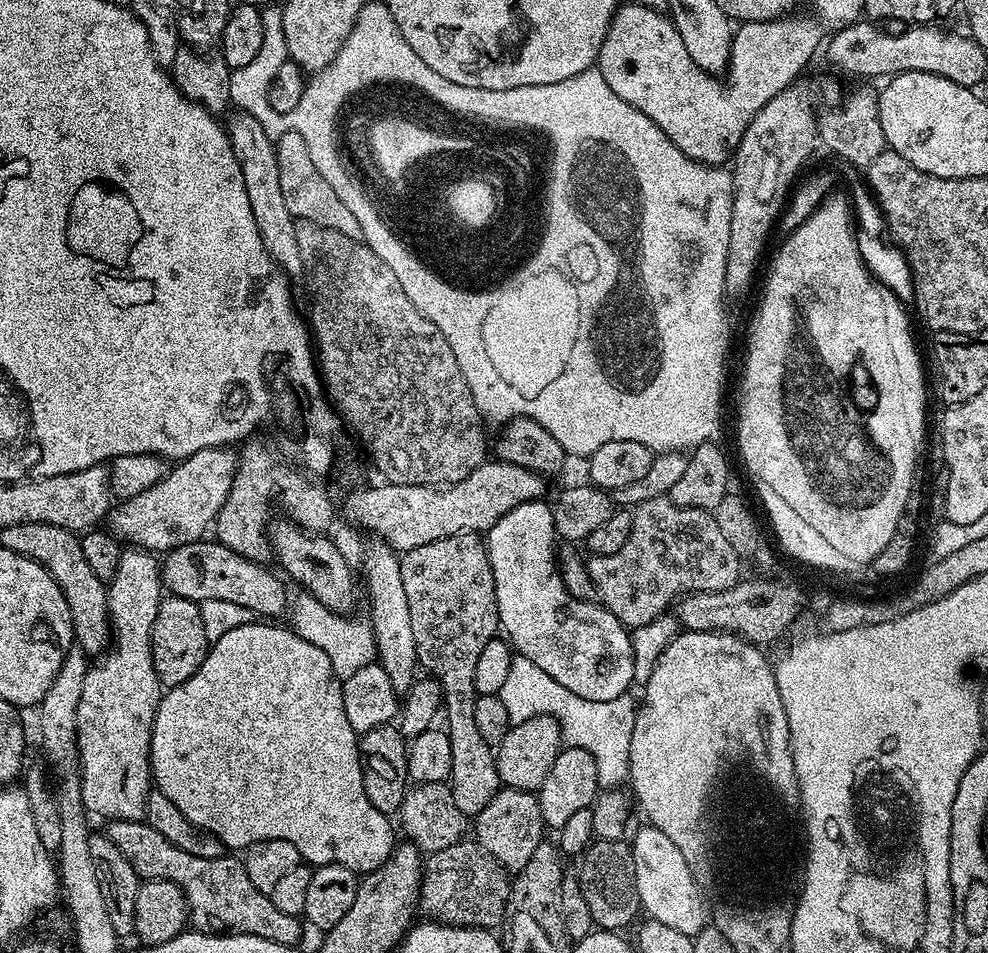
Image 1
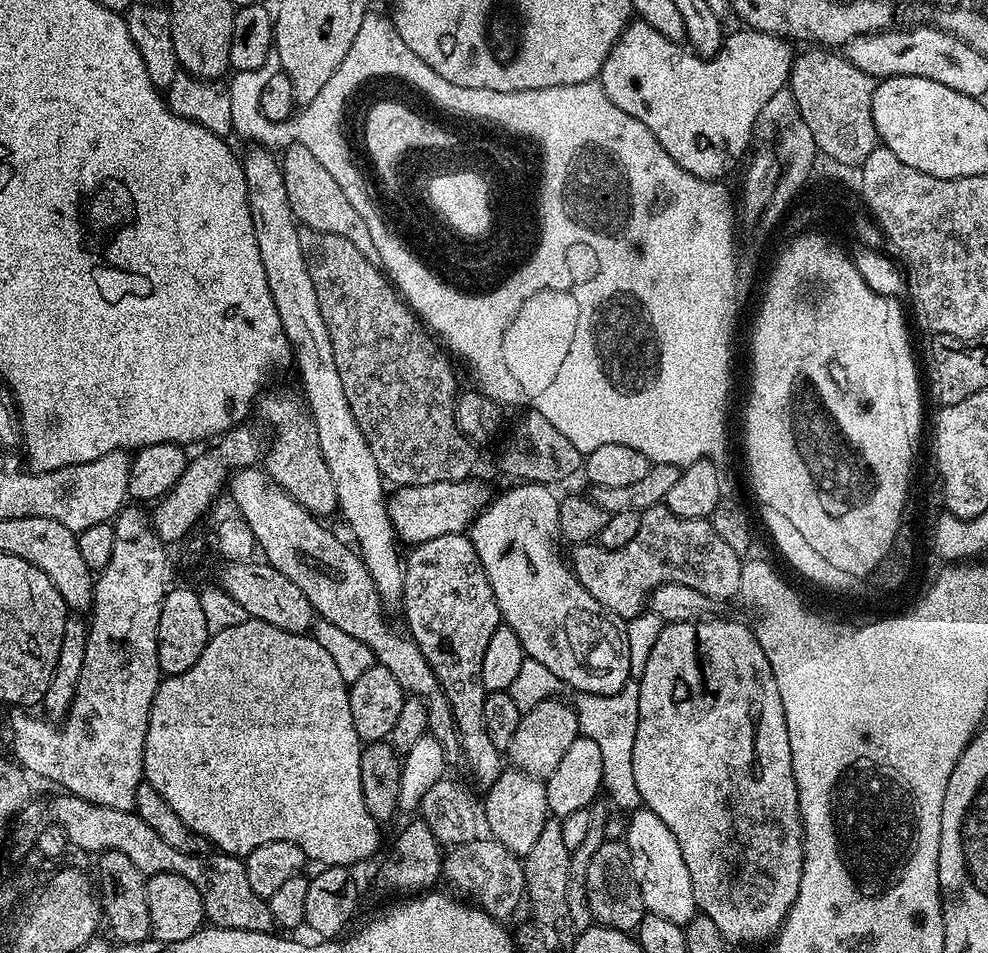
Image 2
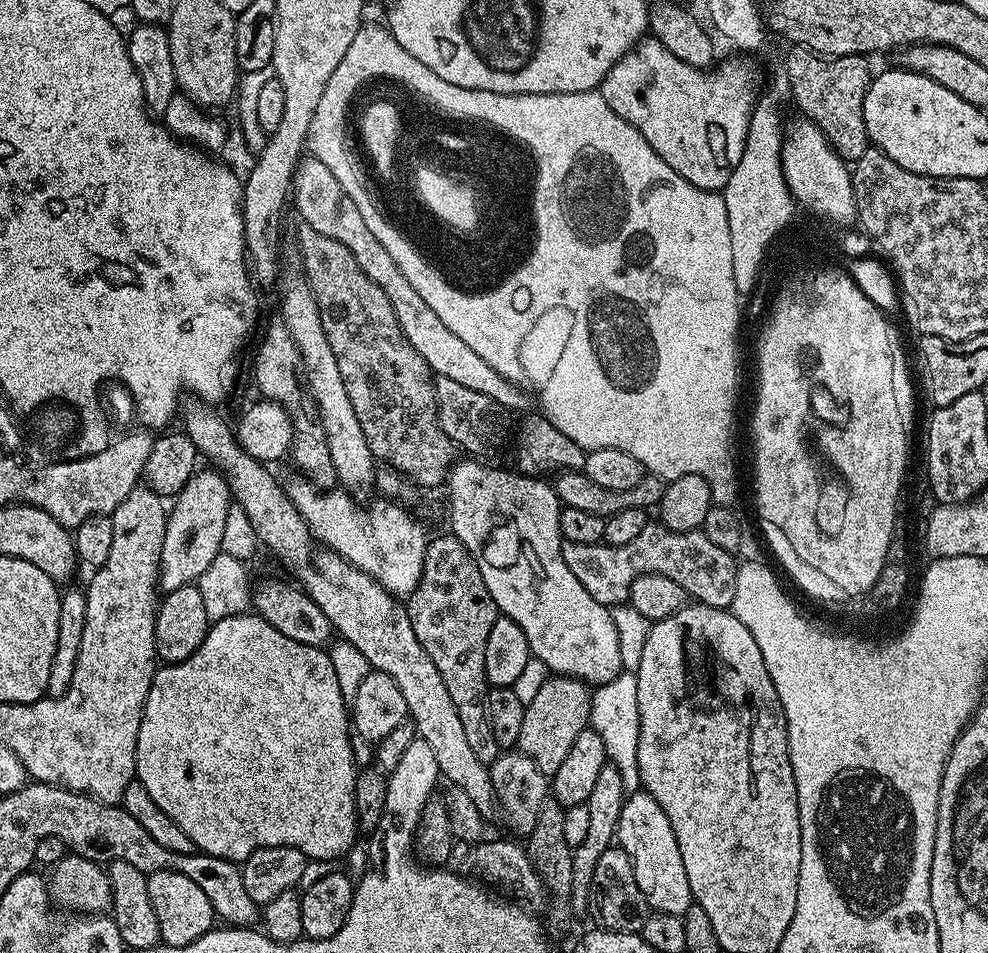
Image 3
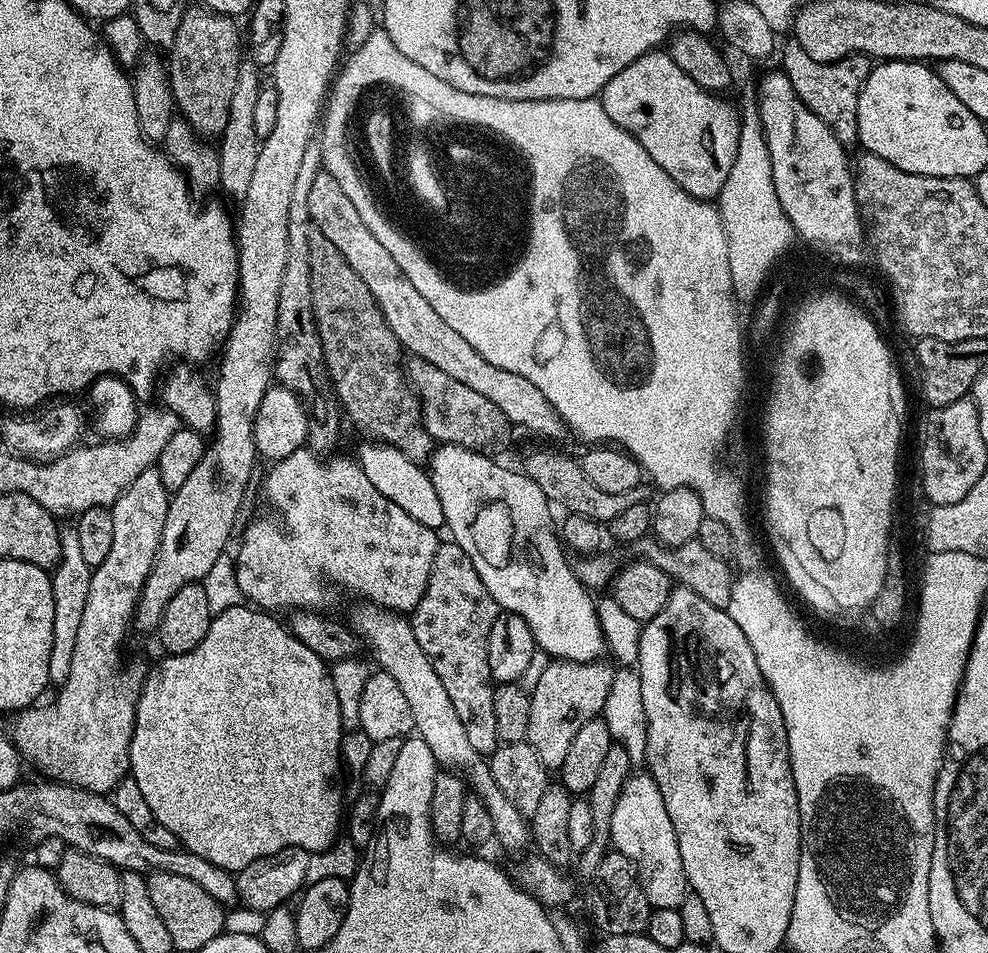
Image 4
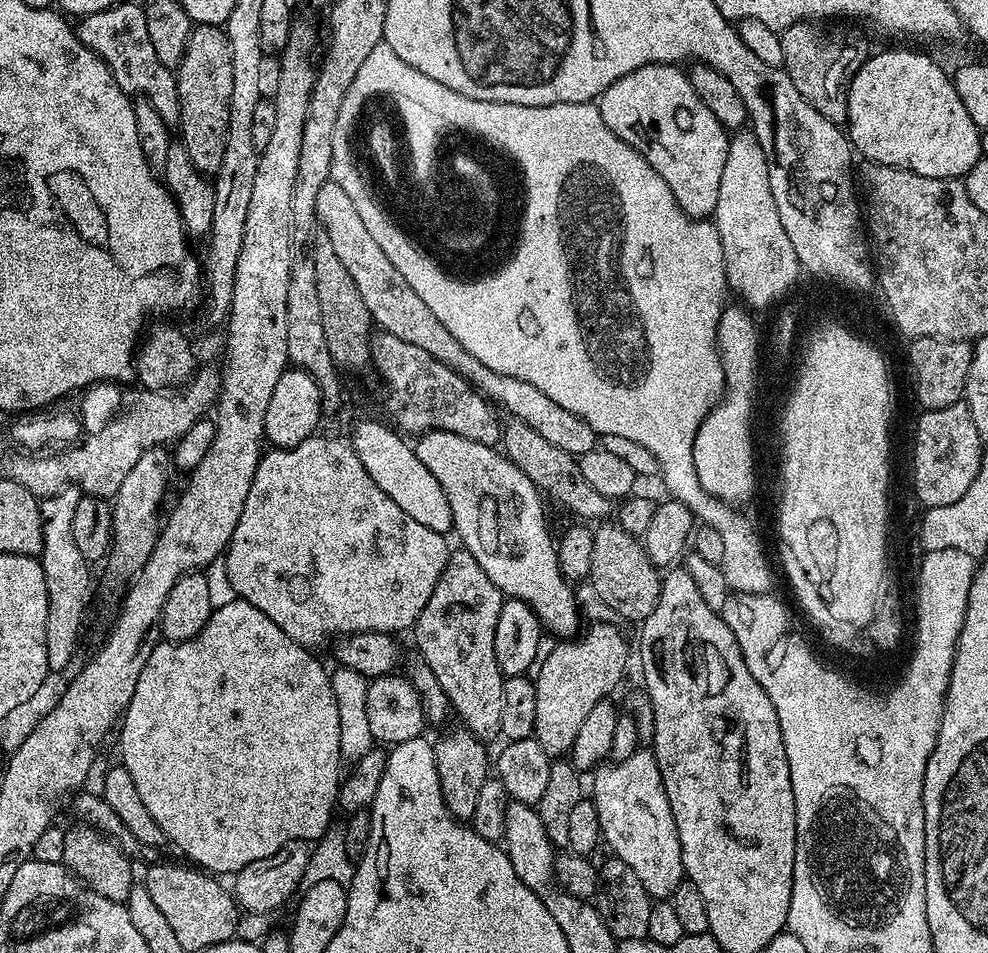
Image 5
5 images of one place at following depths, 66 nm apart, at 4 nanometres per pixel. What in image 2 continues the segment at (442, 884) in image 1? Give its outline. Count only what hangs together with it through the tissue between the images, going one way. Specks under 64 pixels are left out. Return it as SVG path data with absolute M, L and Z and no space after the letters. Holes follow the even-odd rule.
M477 838L465 844L455 845L444 857L442 880L443 883L449 884L447 887L457 897L463 898L467 903L481 908L486 914L490 914L495 920L501 922L508 922L508 919L515 914L516 907L519 904L521 907L526 898L524 894L524 865L521 857L516 856L510 850L506 850L506 846L502 846L502 842L491 838L485 838L485 840Z

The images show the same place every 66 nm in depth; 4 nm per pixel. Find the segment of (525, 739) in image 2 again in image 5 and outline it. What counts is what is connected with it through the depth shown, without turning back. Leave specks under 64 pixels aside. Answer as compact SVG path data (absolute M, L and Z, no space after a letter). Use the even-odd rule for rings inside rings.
M596 622L588 627L575 638L553 646L546 662L542 662L542 666L534 672L538 694L534 738L549 758L571 753L574 738L578 738L578 730L582 721L590 715L590 709L613 695L611 692L619 686L628 668L628 644L616 629L617 625Z

